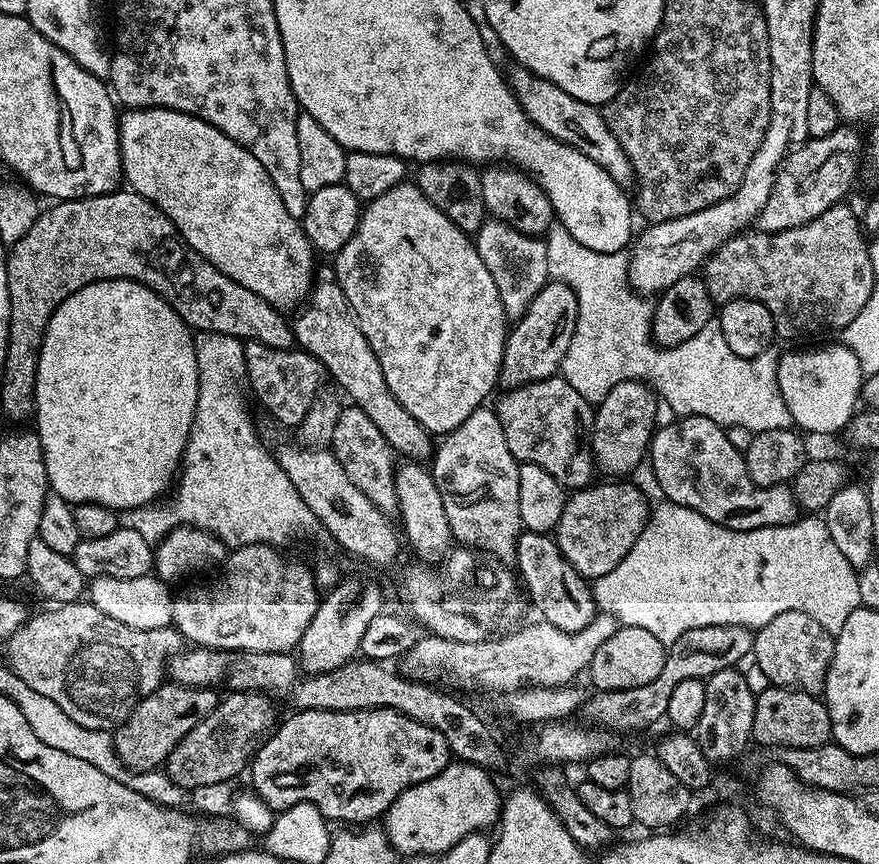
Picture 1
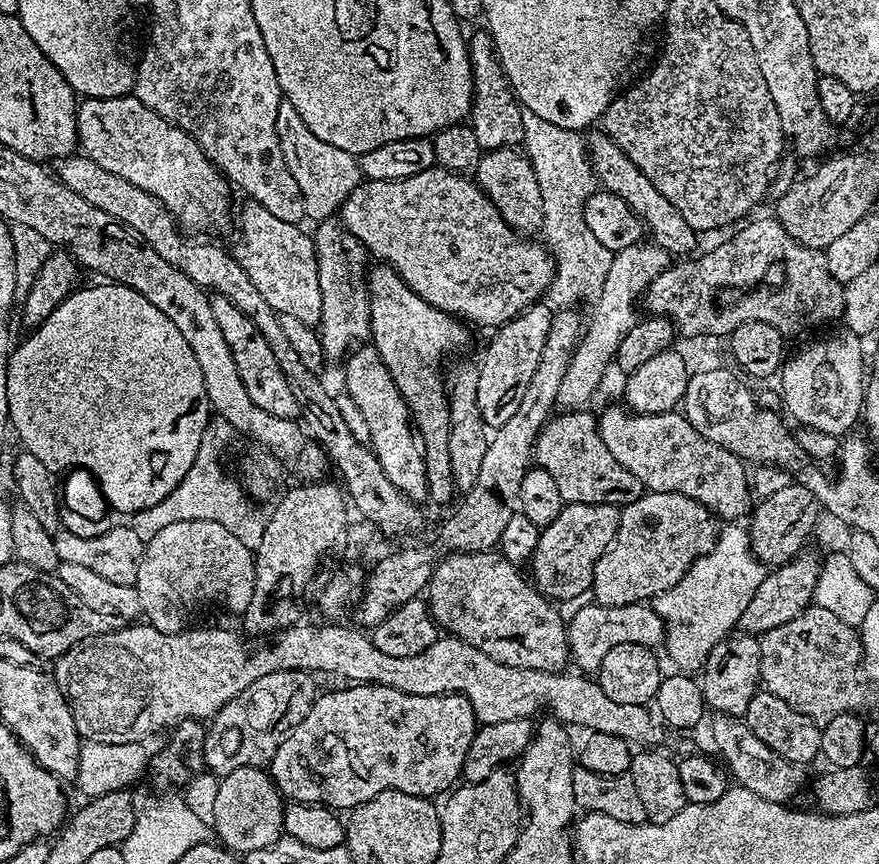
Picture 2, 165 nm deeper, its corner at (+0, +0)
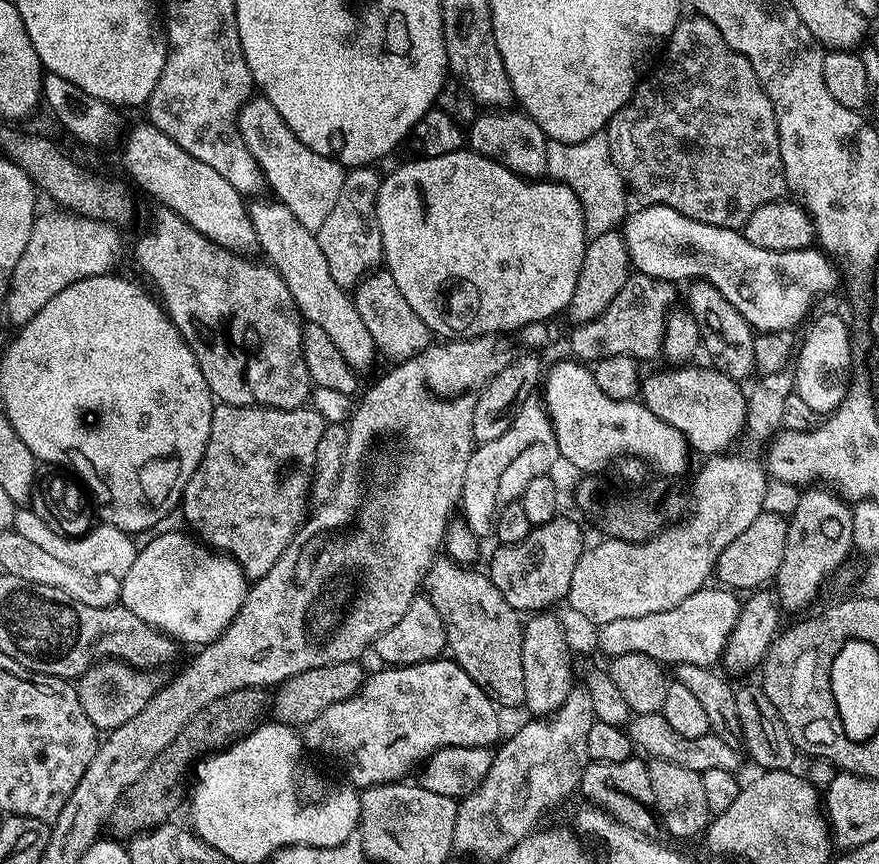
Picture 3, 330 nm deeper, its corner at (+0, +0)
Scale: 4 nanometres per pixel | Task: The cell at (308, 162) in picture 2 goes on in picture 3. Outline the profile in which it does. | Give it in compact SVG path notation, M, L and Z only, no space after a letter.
M263 98L246 101L236 118L236 127L256 165L263 170L270 192L272 188L271 195L285 204L290 214L294 214L294 218L306 226L306 230L317 232L322 222L326 222L330 210L334 210L334 202L338 202L338 193L342 190L346 175L344 165L322 154L314 154L314 150L306 147L290 130L290 126L282 122L282 114L278 114L278 110L274 110L274 106Z

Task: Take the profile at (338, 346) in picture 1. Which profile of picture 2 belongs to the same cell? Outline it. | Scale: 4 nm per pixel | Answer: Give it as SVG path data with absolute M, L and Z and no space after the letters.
M245 203L240 212L240 245L234 249L236 260L246 270L254 287L279 314L290 314L311 326L319 325L322 314L322 285L318 282L316 241L303 232L300 224L274 218L266 206Z

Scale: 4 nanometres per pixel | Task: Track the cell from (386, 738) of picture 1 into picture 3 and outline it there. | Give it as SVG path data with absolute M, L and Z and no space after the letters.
M441 658L427 660L421 664L384 666L379 670L381 672L376 672L373 676L371 673L365 679L364 685L350 698L346 698L346 702L334 702L326 706L326 710L322 710L318 718L314 718L302 728L305 749L309 753L321 752L326 759L333 760L348 775L345 776L347 783L353 788L363 790L373 788L375 784L403 781L407 777L404 775L412 767L415 769L440 748L492 748L501 739L497 703L453 659Z

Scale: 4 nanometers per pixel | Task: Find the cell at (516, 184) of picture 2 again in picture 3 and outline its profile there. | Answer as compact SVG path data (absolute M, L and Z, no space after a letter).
M484 110L466 132L466 144L479 156L490 158L506 170L525 178L540 178L547 173L546 150L550 141L544 131L523 110Z

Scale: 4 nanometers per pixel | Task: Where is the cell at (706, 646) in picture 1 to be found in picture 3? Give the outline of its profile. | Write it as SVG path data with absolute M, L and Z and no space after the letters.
M816 486L800 493L800 501L788 523L785 556L774 579L774 591L780 599L781 609L796 612L804 608L820 592L824 579L844 564L848 555L853 555L851 538L852 509L849 501L835 491L823 492Z

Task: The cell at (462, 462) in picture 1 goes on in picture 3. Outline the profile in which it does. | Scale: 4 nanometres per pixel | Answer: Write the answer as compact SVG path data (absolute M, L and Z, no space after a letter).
M373 270L358 281L354 291L351 293L354 306L358 310L358 315L362 318L366 330L370 330L370 338L374 338L376 343L376 351L381 357L392 360L388 362L399 362L408 360L412 356L418 356L420 351L433 343L433 333L428 331L426 322L422 322L422 318L418 318L418 314L414 314L414 310L410 310L410 306L406 302L406 298L402 298L402 290L398 290L398 286L394 282L394 278L386 270Z

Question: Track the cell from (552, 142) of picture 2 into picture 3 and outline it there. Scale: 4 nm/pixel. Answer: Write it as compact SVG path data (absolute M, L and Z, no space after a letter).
M607 135L591 136L577 144L549 143L546 166L547 175L555 183L565 184L570 190L574 190L578 202L582 204L584 225L589 237L606 234L623 225L630 208L629 197L626 195L624 179L620 177L612 161Z

